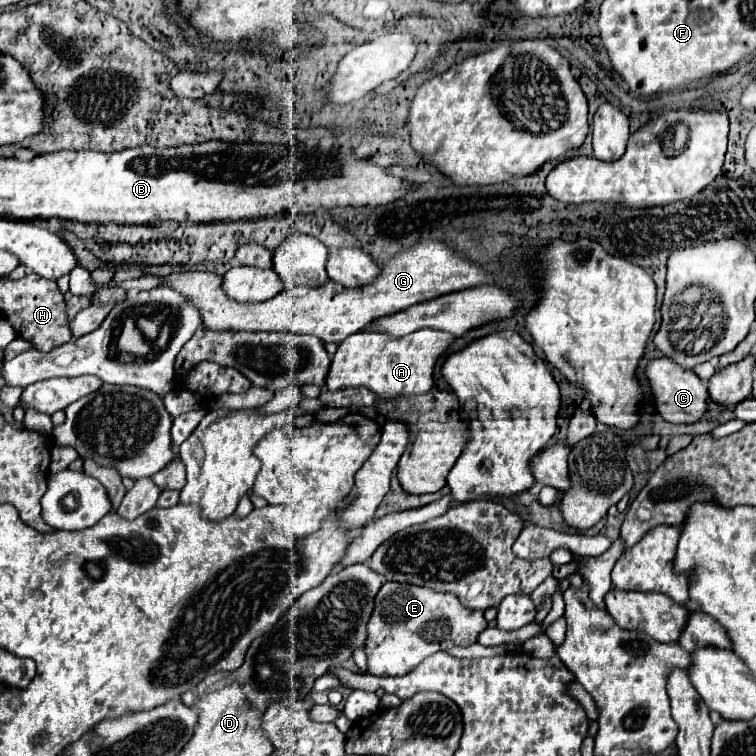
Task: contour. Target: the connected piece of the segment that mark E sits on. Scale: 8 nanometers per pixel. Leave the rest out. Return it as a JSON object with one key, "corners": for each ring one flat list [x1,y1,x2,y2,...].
{"corners":[[386,582,378,592,368,626,368,640,364,646,368,654,368,670,374,676,408,674,418,666,418,662,438,650,474,644,486,626,488,622,484,620,484,612,466,608,456,594]]}

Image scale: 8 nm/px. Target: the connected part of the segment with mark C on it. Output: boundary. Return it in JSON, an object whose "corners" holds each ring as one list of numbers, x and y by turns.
{"corners":[[658,358,646,366,646,378,650,380,656,398,656,410,664,420,672,424,690,424,698,422,706,414,710,394,706,384,702,384,702,380,692,370,682,370,670,358]]}

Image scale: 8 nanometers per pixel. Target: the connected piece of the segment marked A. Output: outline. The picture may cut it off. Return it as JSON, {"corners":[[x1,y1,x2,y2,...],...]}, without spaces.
{"corners":[[422,328,402,338,392,338,376,330,356,332,338,346,326,376,326,388,340,390,346,386,368,386,380,398,426,394,434,386,434,366,438,358,454,342,456,336,432,328]]}

